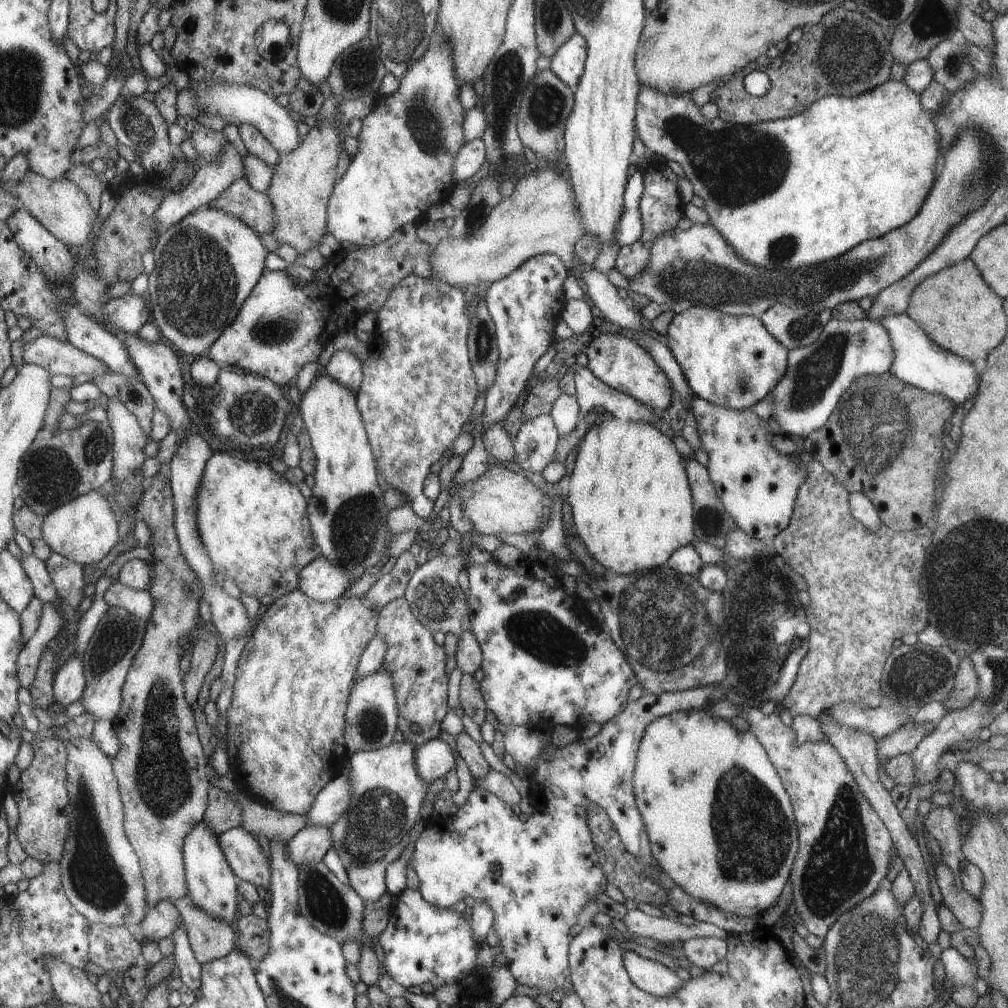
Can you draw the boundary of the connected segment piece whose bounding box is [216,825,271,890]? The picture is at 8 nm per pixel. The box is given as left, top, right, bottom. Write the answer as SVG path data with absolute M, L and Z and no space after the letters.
M239 825L224 830L218 834L217 840L219 841L221 852L224 853L225 860L228 861L229 868L236 873L239 880L247 881L253 886L261 886L263 889L271 888L271 862L265 857L261 851L261 847L257 843L255 837Z

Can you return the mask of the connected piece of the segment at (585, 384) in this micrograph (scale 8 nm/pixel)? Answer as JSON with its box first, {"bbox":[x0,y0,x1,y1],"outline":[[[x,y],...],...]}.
{"bbox":[573,367,659,424],"outline":[[[580,367],[573,374],[574,397],[579,405],[579,420],[594,406],[601,406],[604,411],[622,421],[641,421],[652,424],[659,420],[659,415],[648,406],[621,391],[616,391],[604,382],[596,379],[587,367]]]}

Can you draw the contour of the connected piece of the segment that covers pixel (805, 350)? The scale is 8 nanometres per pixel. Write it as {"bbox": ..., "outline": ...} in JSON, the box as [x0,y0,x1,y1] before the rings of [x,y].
{"bbox":[772,317,894,436],"outline":[[[867,317],[840,321],[830,318],[819,338],[810,345],[789,350],[788,370],[772,388],[772,414],[783,435],[807,436],[819,428],[850,382],[861,375],[880,375],[890,370],[894,350],[888,332]]]}

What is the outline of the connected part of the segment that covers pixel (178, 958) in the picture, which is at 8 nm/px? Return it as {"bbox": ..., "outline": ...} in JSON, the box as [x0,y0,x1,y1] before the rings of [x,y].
{"bbox":[169,920,200,991],"outline":[[[181,920],[169,937],[174,944],[172,954],[175,957],[176,966],[179,970],[180,981],[192,991],[195,988],[200,988],[200,964],[195,960]]]}

